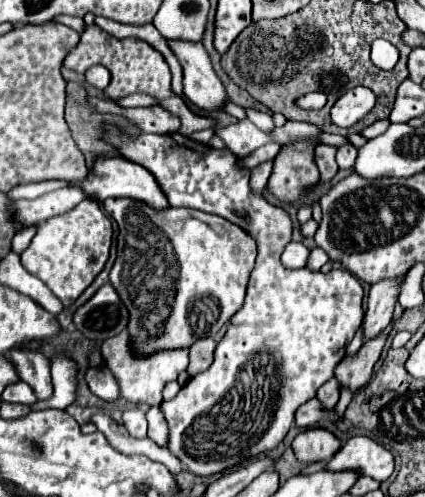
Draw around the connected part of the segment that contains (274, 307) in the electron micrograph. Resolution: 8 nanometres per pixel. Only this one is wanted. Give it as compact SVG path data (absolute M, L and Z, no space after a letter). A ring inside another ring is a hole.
M103 125L103 139L117 147L119 155L143 165L151 171L171 207L191 207L205 213L215 213L227 221L239 225L257 243L257 259L247 285L243 307L229 319L225 337L217 343L215 361L211 367L187 381L175 399L163 401L161 409L169 423L167 449L183 461L183 465L195 475L213 475L227 467L239 465L259 453L277 447L287 435L295 411L315 397L317 389L333 377L333 369L345 357L347 343L357 333L363 321L363 289L361 283L345 269L333 269L331 273L311 269L287 269L281 263L281 253L291 243L293 223L285 209L275 207L257 195L249 187L251 171L237 165L237 157L225 149L213 149L197 143L187 135L151 135L141 133L137 139L123 133L115 125Z

